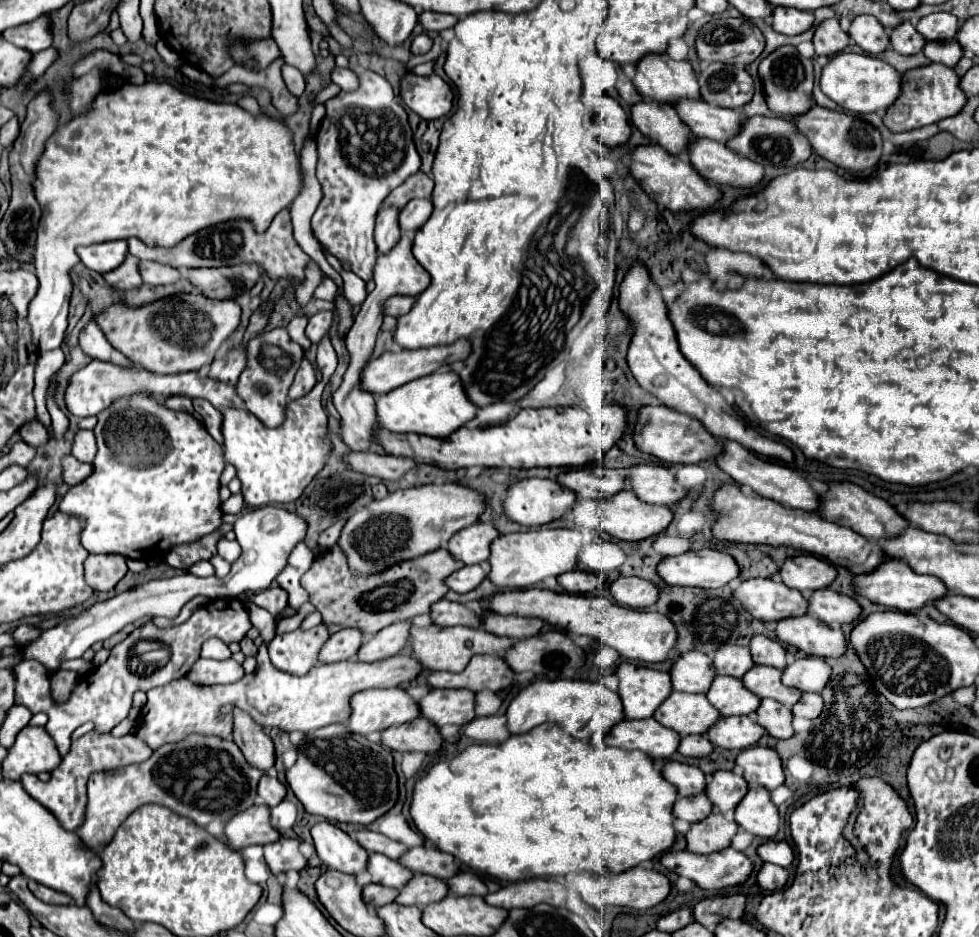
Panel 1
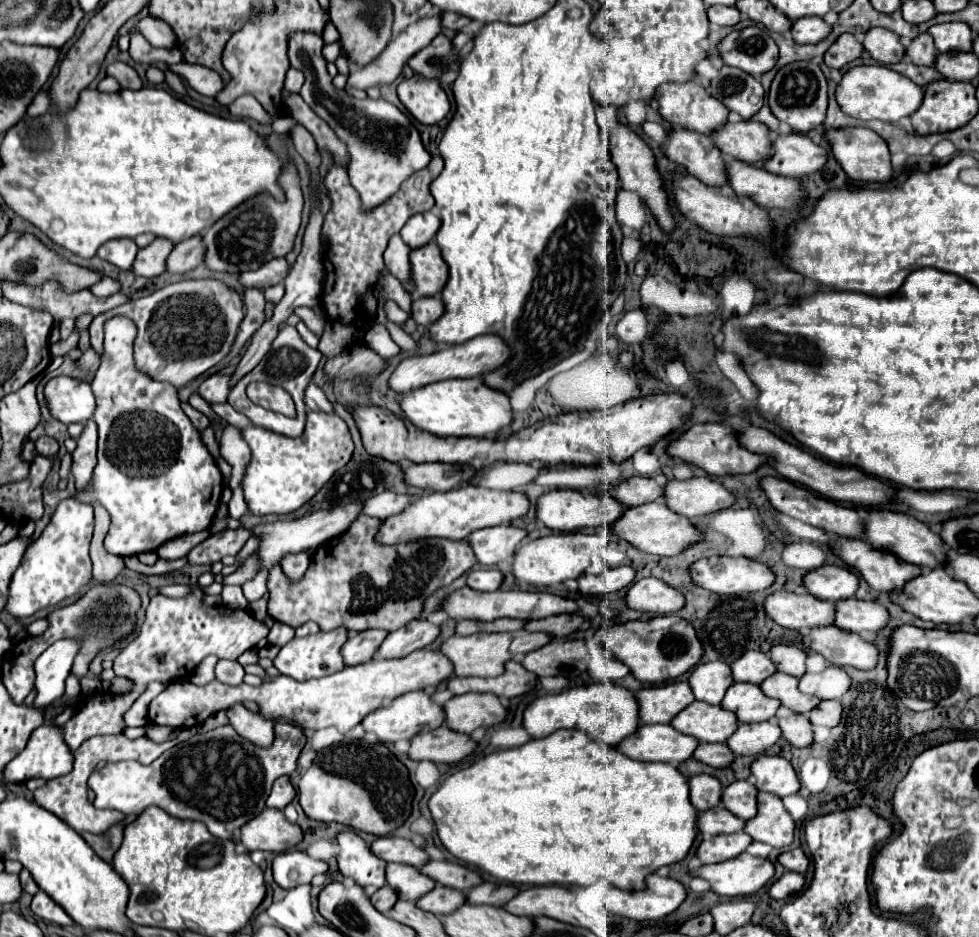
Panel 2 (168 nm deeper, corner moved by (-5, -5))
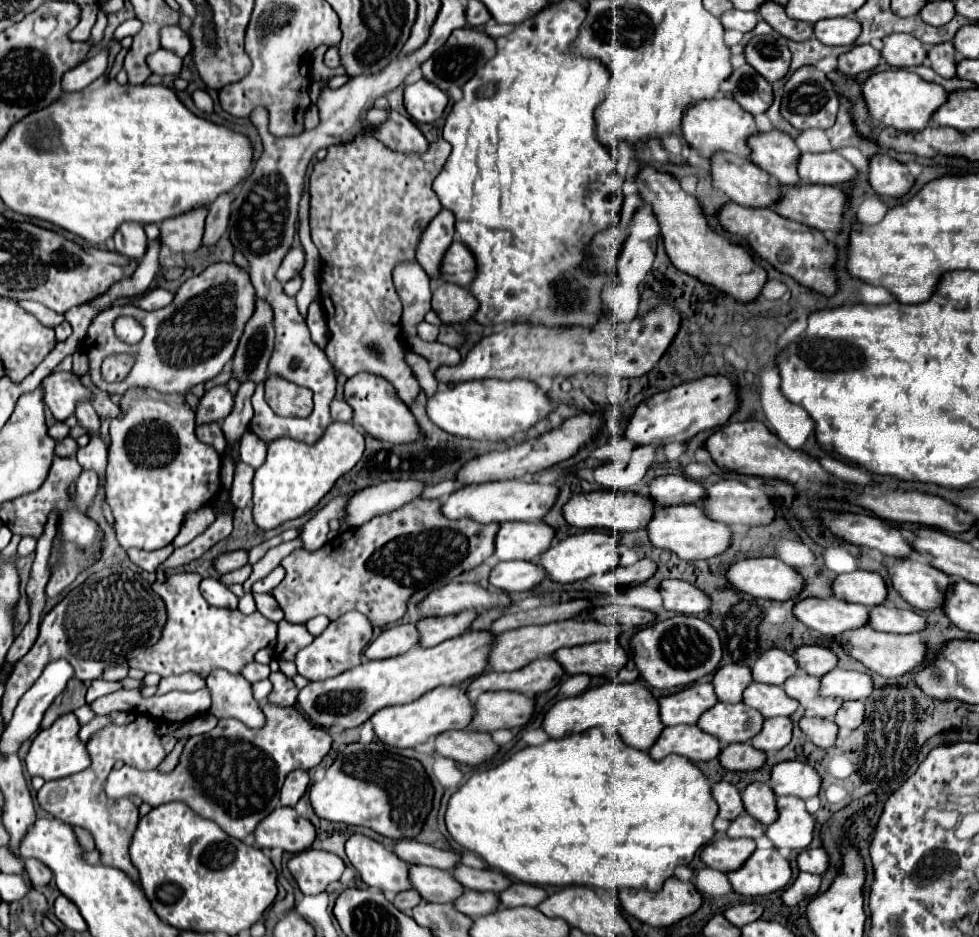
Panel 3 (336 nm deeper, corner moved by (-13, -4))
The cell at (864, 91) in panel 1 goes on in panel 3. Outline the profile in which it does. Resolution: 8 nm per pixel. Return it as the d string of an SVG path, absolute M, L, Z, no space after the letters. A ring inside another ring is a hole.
M888 70L872 74L862 86L862 96L870 116L884 126L896 128L898 132L922 132L930 124L932 114L948 100L948 92L940 84L926 82L910 70Z

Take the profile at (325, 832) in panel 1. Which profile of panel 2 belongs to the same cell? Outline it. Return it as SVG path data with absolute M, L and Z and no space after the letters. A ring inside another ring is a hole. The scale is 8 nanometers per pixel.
M342 831L336 835L340 853L338 853L338 869L343 876L342 883L348 885L372 885L382 887L386 883L384 879L384 867L386 863L372 855L370 847L352 831Z

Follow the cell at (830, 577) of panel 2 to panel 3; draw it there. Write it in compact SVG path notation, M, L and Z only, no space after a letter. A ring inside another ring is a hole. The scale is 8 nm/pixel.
M866 570L840 574L834 580L832 590L834 590L836 598L840 598L844 602L862 604L866 608L880 606L888 598L886 582L882 580L882 576L876 572L866 572Z

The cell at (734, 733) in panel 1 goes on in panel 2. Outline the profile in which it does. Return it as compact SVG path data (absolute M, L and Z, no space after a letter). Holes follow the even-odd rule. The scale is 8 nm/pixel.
M776 721L740 725L726 741L734 755L760 755L780 739L780 727Z

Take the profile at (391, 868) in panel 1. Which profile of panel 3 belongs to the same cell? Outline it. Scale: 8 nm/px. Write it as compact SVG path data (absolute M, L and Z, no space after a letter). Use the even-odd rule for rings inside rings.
M410 866L410 880L426 902L454 902L464 892L464 886L452 876L452 872L440 868Z

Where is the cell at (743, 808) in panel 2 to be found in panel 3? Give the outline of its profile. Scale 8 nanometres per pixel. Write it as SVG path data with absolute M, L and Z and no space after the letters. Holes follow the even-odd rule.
M752 782L742 792L742 800L744 800L746 812L752 814L764 826L770 826L772 822L776 822L776 818L778 818L776 796L774 796L774 792L772 792L772 788L768 784Z

